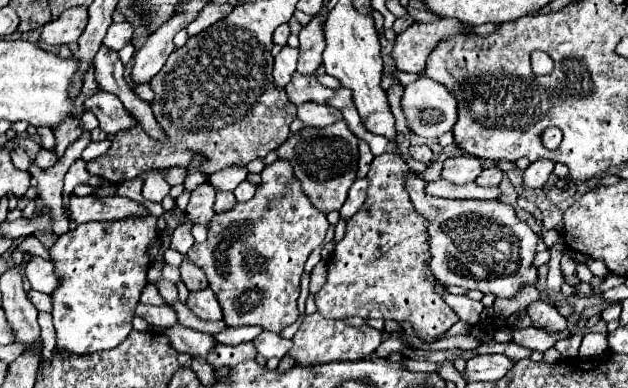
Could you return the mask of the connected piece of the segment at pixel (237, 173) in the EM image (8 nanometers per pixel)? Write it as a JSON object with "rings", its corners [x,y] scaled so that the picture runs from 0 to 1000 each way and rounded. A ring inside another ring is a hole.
{"rings":[[[368,425],[358,430],[339,451],[333,451],[333,466],[339,466],[339,477],[349,477],[349,492],[374,492],[374,482],[390,466],[393,456],[393,430],[387,425]]]}

